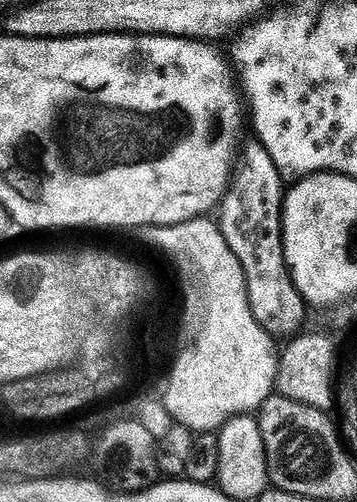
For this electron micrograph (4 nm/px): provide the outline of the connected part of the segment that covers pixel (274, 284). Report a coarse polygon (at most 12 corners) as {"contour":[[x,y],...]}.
{"contour":[[235,176],[219,227],[255,322],[296,337],[307,311],[285,260],[282,180]]}

